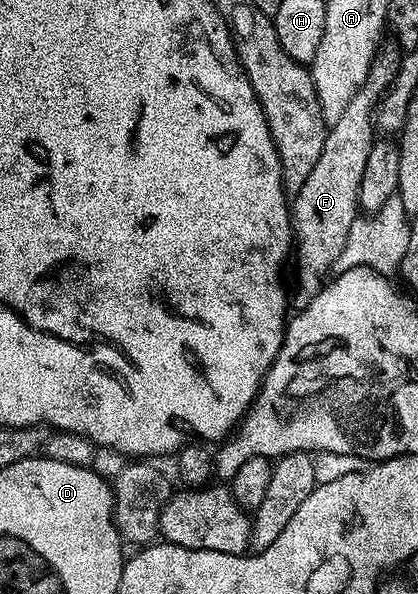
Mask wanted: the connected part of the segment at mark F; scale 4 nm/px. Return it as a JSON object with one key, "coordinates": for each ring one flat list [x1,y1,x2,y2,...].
{"coordinates":[[382,49,375,55,372,65,368,69,368,77,364,81,364,85,358,90,356,97,352,97,352,101,348,101,348,109,344,109,340,121,329,124,324,149,320,153,320,157,316,157,316,165,312,165,312,174,293,196,292,231,296,236,296,255,298,251,298,283,302,286,306,297,313,297,322,290,328,276,335,270,340,253,344,253,344,245,348,241,348,233,352,229,355,219,359,218,360,180,364,178,364,164,368,161,368,153,376,142,376,136,374,136,376,112,383,95,389,91,394,83,394,78,398,75,400,55,397,50,394,51]]}

